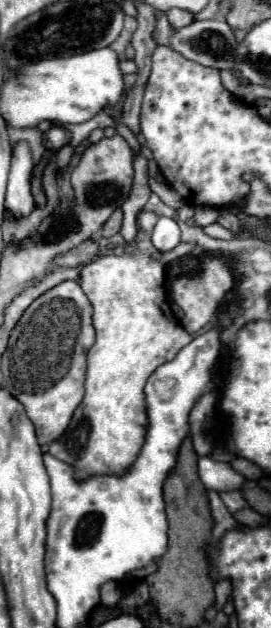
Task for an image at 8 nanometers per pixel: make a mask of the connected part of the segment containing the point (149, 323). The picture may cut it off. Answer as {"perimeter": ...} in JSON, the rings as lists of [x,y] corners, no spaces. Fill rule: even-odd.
{"perimeter":[[[141,212],[137,244],[127,244],[121,256],[97,258],[79,274],[79,286],[93,304],[97,340],[87,352],[85,398],[67,432],[49,446],[49,454],[73,466],[77,478],[87,474],[123,474],[135,462],[147,426],[143,386],[161,364],[171,362],[193,340],[179,326],[165,294],[165,268],[157,262],[161,254],[151,244],[151,230],[157,220],[153,212]]]}

